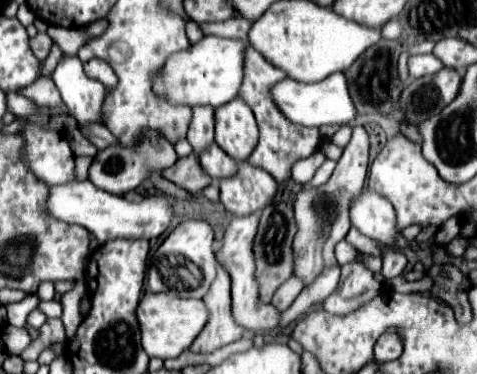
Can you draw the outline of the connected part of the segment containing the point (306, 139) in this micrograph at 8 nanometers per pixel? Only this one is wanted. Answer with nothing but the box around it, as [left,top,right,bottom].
[237,45,321,183]

